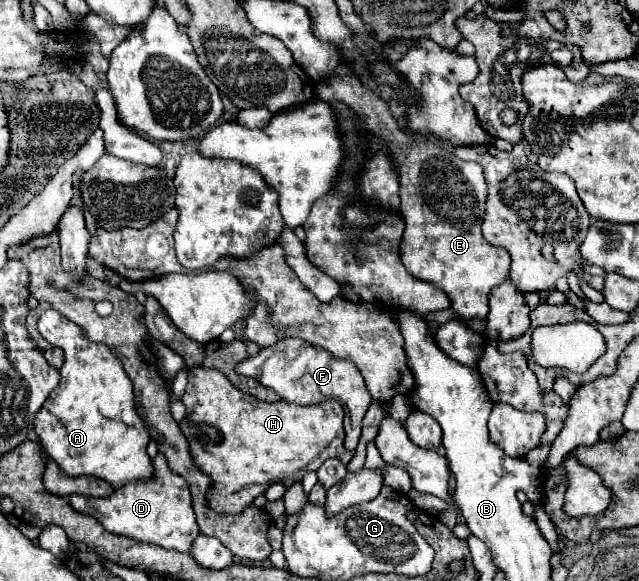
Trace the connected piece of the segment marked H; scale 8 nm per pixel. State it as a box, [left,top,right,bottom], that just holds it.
[182,366,352,512]

